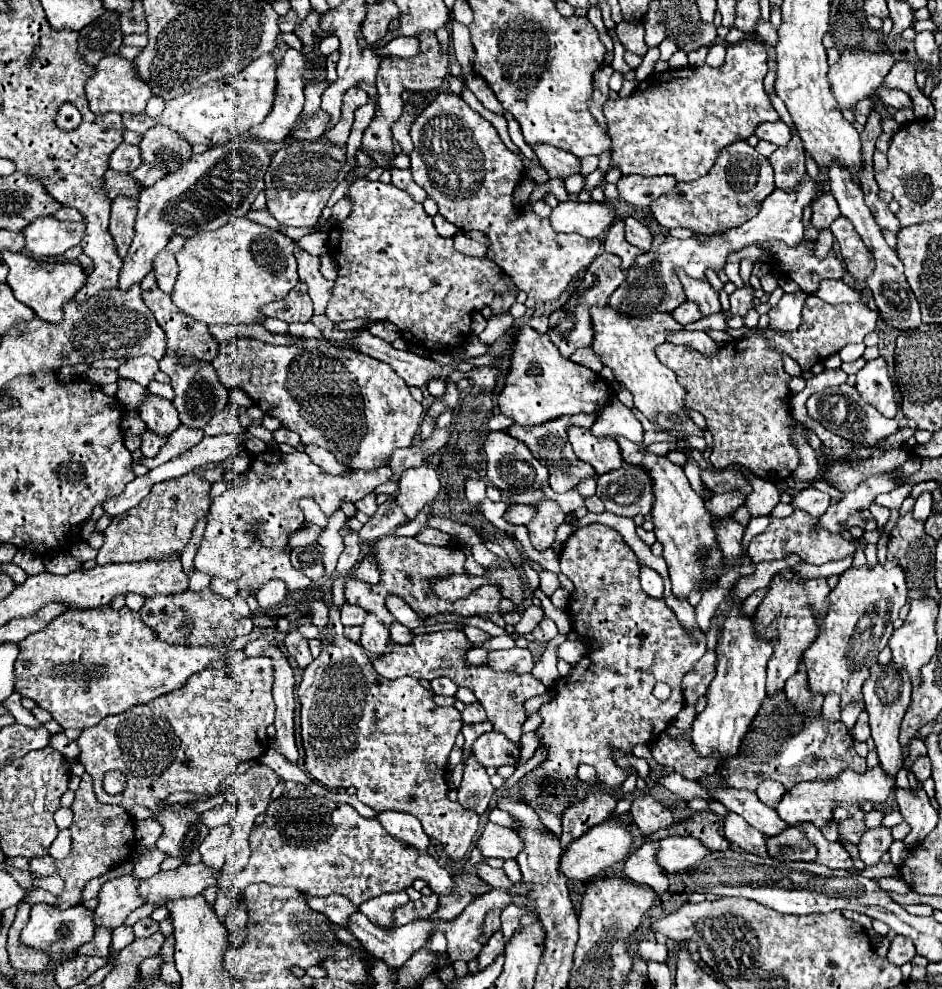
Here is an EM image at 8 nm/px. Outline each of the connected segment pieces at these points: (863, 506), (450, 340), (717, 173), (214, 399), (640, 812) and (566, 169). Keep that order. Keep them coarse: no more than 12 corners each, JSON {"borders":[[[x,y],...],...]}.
{"borders":[[[867,479],[829,505],[817,527],[841,533],[853,525],[877,529],[869,505],[895,481]],[[377,97],[347,139],[351,213],[327,317],[389,321],[407,343],[466,344],[509,311],[511,279],[465,257],[423,205],[357,177]],[[747,141],[651,203],[665,229],[739,227],[775,189]],[[163,355],[179,421],[203,429],[229,403],[211,363]],[[651,795],[631,815],[645,837],[673,825],[671,811]],[[555,147],[533,151],[549,179],[581,173],[581,159]]]}

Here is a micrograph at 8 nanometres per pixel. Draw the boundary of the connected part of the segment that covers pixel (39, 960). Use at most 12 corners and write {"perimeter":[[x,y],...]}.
{"perimeter":[[21,911],[9,929],[7,953],[17,971],[49,971],[45,953],[19,943]]}

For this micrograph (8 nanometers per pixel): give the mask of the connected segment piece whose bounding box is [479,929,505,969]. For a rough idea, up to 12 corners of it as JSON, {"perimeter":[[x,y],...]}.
{"perimeter":[[501,929],[489,937],[479,953],[481,969],[491,965],[503,955]]}

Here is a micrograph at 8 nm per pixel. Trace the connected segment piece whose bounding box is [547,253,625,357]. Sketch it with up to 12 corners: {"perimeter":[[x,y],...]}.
{"perimeter":[[599,255],[547,335],[569,357],[593,341],[591,307],[625,281],[621,259]]}

